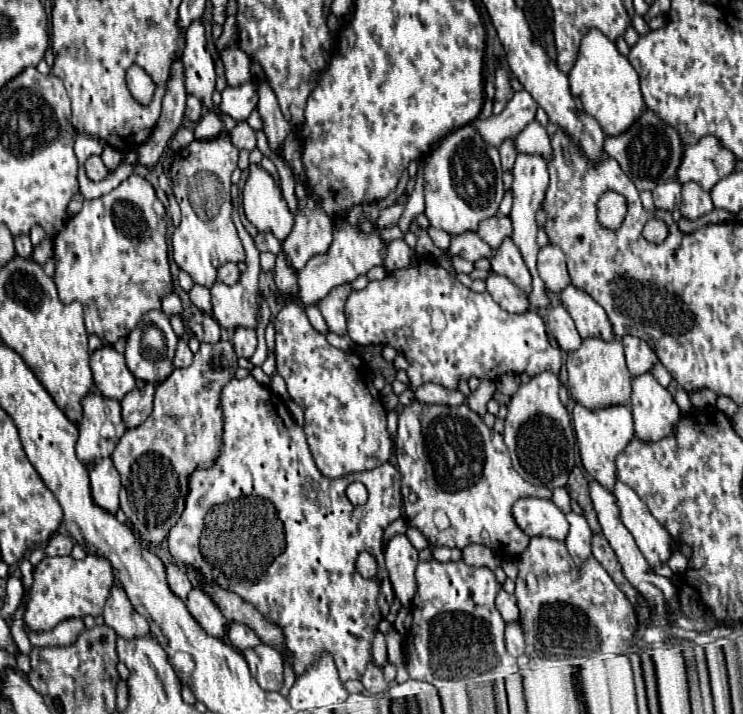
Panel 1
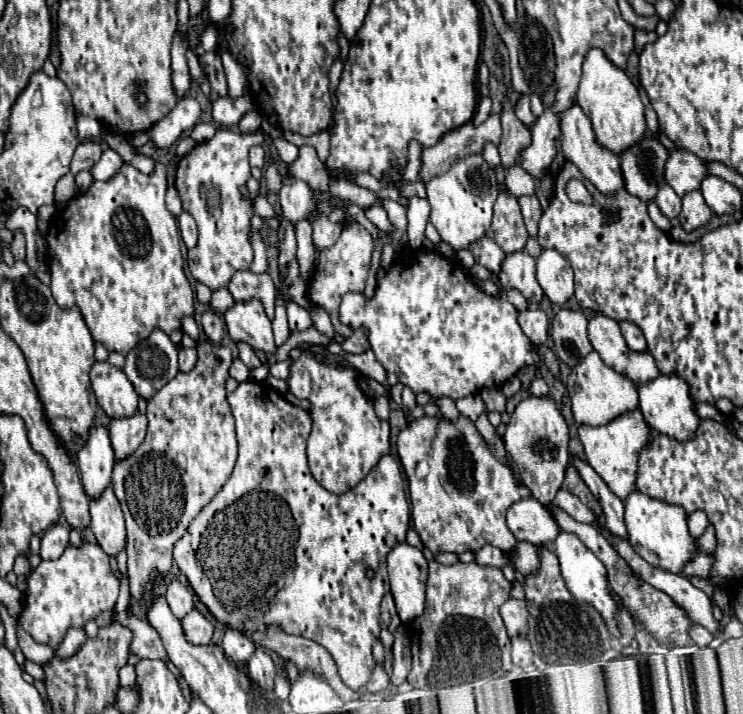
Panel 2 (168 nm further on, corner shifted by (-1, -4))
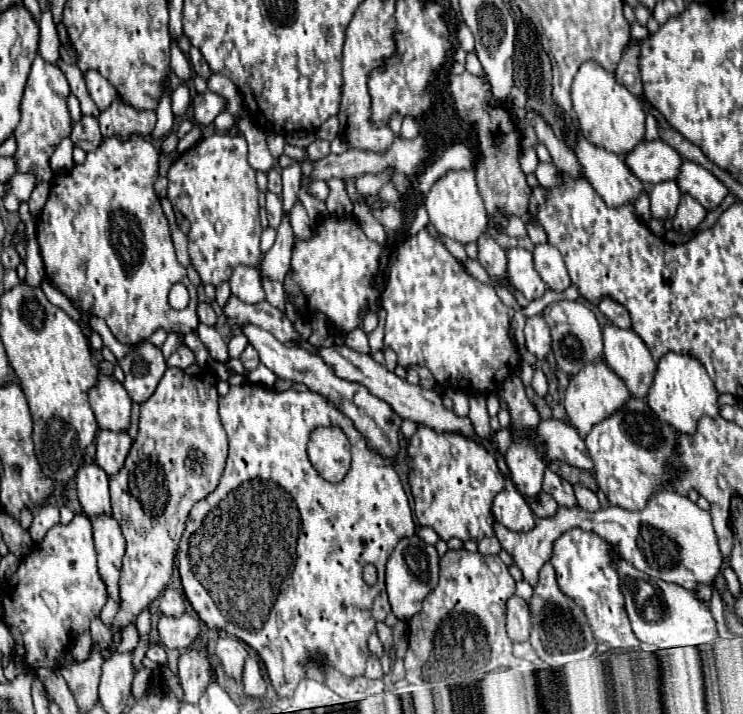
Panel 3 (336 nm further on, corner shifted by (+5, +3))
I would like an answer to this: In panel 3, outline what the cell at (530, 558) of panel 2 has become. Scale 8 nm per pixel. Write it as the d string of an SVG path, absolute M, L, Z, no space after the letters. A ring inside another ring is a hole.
M671 488L657 490L643 510L625 510L619 506L607 506L597 512L587 512L583 508L559 508L555 518L539 520L533 532L513 532L503 524L495 522L495 534L501 542L501 548L511 554L513 562L523 572L523 578L531 586L535 586L541 566L549 562L553 542L563 532L575 526L587 532L595 532L599 538L613 544L617 552L625 560L629 560L637 570L689 590L697 584L713 582L723 568L709 512L701 510L695 502L677 494Z

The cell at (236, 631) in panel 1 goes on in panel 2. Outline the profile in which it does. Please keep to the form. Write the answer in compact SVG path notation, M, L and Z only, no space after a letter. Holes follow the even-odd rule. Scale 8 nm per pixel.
M235 629L225 631L225 637L223 637L221 645L223 645L223 651L225 651L227 659L233 661L235 665L245 665L255 651L253 641L245 633L235 631Z

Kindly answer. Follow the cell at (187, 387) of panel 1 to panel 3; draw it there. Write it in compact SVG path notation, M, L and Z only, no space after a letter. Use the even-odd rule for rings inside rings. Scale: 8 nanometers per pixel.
M195 362L185 370L167 368L153 396L141 404L139 434L123 468L109 480L113 516L121 522L127 550L119 578L117 614L109 626L113 644L101 650L105 660L113 656L123 630L135 624L137 616L169 584L187 516L195 502L209 496L221 480L227 460L227 434L217 410L215 386L217 376L209 366Z

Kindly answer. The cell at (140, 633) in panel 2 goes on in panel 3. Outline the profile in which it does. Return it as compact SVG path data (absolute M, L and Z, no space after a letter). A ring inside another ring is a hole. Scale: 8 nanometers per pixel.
M149 644L149 650L147 650L147 658L155 664L165 664L167 662L167 656L165 656L165 650L161 644Z

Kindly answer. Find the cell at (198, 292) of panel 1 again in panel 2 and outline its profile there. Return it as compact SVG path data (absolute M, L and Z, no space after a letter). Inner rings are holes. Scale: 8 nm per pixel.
M227 287L219 289L213 293L213 301L211 301L211 309L217 313L225 313L231 305L235 303L235 299L231 299L231 293L227 291Z

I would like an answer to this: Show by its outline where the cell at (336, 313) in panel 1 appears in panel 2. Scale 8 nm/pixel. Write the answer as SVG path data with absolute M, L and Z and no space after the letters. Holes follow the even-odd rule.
M349 219L349 223L345 225L339 241L333 247L327 247L327 251L319 253L319 263L311 271L311 279L309 279L309 299L311 299L311 303L323 307L333 321L335 333L341 333L345 337L349 337L353 333L353 329L339 321L339 303L341 303L341 297L349 291L363 293L367 275L369 275L369 267L371 267L371 253L373 253L371 233L367 229L363 229L355 219Z

